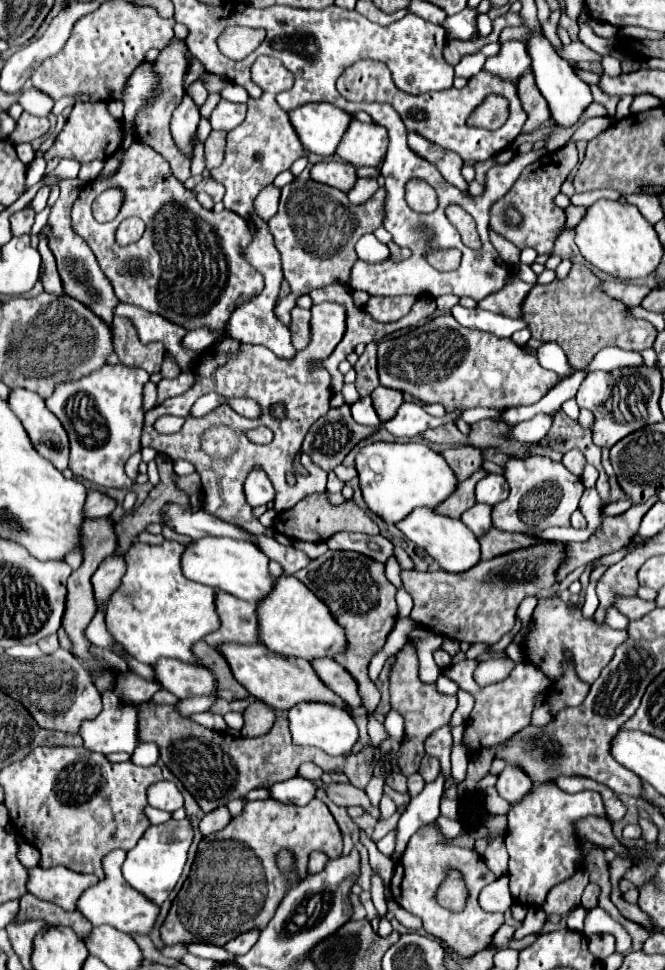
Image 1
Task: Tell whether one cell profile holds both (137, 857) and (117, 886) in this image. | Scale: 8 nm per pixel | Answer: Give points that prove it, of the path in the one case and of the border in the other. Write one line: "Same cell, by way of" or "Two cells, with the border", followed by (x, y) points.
Two cells, with the border (128, 851), (126, 860), (122, 864), (122, 876), (137, 893), (145, 896), (145, 899), (150, 900), (150, 902), (157, 904), (159, 907)

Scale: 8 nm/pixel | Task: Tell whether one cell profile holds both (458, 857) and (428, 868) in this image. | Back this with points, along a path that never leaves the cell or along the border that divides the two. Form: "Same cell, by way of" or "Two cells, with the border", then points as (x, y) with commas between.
Same cell, by way of (443, 856)

